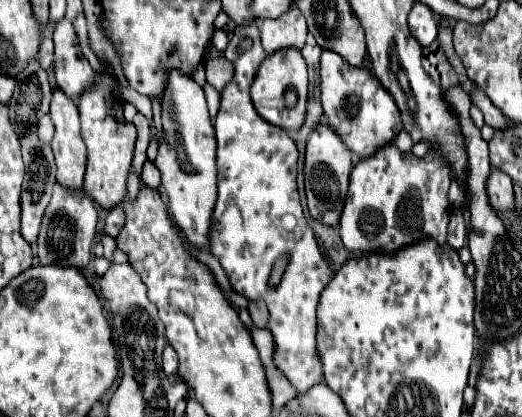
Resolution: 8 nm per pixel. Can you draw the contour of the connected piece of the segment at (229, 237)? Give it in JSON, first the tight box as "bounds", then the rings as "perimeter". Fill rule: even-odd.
{"bounds":[209,23,333,393],"perimeter":[[[257,23],[237,25],[225,53],[235,65],[233,81],[221,93],[221,107],[215,117],[217,137],[217,203],[211,215],[209,245],[221,261],[233,289],[251,301],[265,301],[269,309],[269,331],[275,337],[275,365],[285,373],[297,393],[309,391],[323,377],[315,349],[317,303],[321,291],[333,277],[327,259],[321,255],[313,229],[303,217],[297,193],[297,147],[285,129],[273,127],[257,115],[249,87],[265,51]],[[241,39],[253,39],[249,51],[237,53]],[[287,257],[287,267],[277,287],[269,287],[271,269],[277,259]]]}

